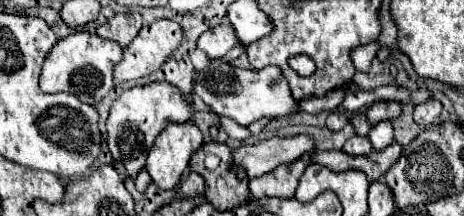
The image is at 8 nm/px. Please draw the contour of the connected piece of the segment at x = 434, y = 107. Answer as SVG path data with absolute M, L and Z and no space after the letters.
M427 99L425 103L421 103L421 105L415 107L413 119L415 119L421 127L427 127L427 125L435 123L435 119L439 117L439 113L441 113L441 101L437 101L437 99Z

